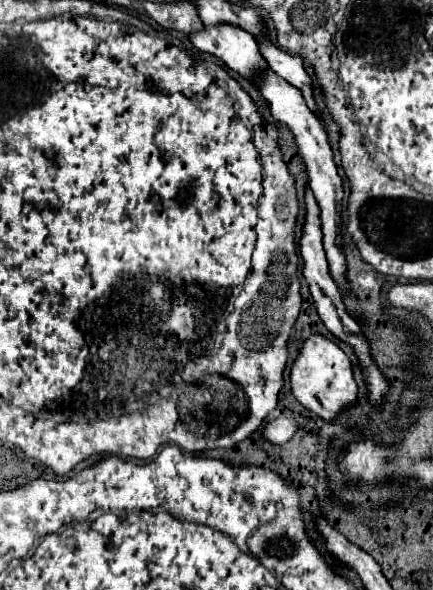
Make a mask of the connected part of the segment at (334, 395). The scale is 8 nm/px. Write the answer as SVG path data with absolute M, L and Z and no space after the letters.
M309 336L305 340L301 354L291 370L291 384L295 398L327 422L333 422L341 412L351 408L357 402L359 394L349 356L333 340L323 336Z

